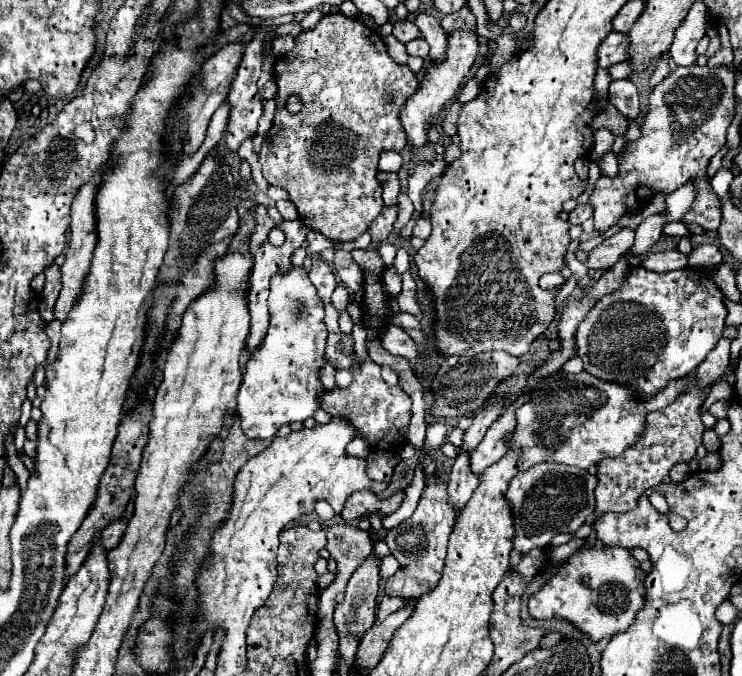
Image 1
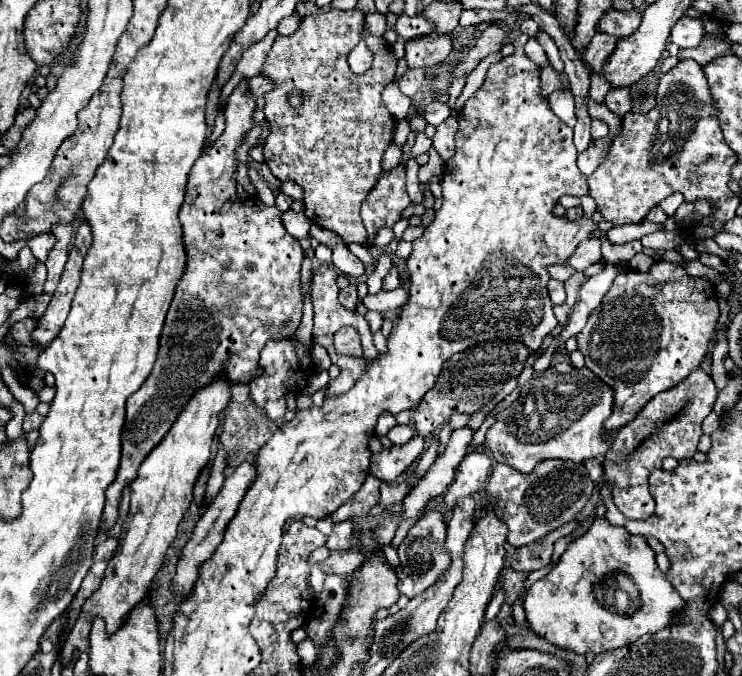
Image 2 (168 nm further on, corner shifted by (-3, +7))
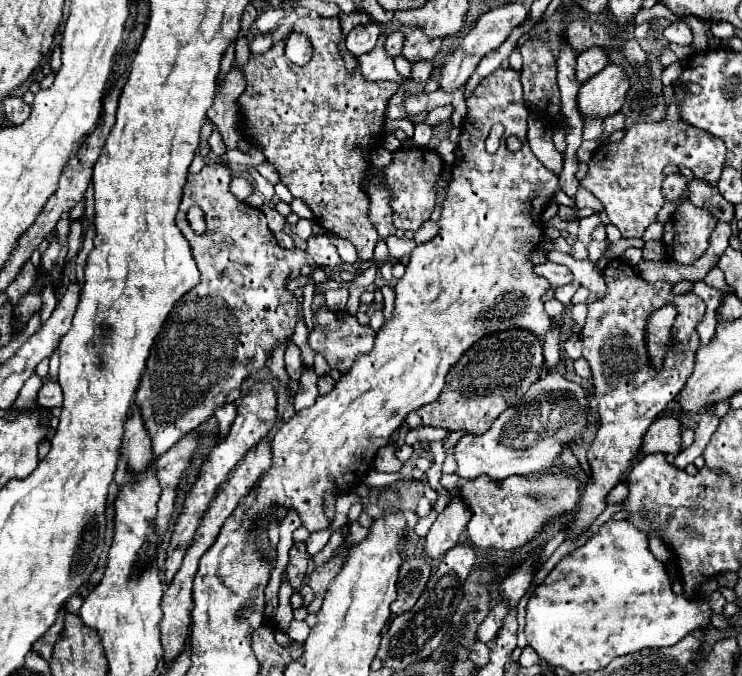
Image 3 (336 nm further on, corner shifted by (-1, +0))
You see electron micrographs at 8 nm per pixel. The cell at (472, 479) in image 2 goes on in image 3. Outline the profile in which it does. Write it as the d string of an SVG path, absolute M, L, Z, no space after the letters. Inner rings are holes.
M454 496L452 502L444 508L444 512L438 514L436 522L432 524L426 536L426 546L424 546L426 556L432 560L440 560L450 546L458 544L470 518L472 518L470 506L462 498Z

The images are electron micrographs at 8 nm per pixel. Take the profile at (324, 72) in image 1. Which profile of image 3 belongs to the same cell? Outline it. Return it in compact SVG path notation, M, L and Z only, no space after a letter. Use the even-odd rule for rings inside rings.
M300 18L294 32L302 32L312 42L312 58L308 64L298 66L284 56L284 40L272 44L272 48L262 56L250 56L248 64L242 68L246 76L246 90L240 94L242 104L242 132L246 140L258 140L264 148L266 160L280 174L280 182L292 192L292 196L302 198L314 214L314 220L330 234L344 238L356 246L360 260L372 260L378 234L368 220L368 196L362 188L366 170L370 168L372 152L382 146L386 104L396 92L396 82L368 82L362 76L360 64L348 70L340 54L342 24L338 18Z

